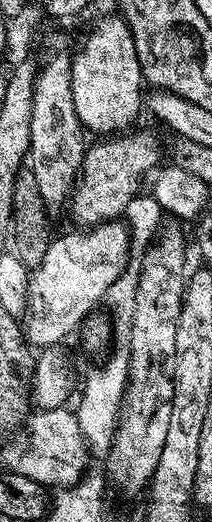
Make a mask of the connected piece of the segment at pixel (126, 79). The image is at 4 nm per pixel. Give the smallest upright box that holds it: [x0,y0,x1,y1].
[71,16,145,135]

